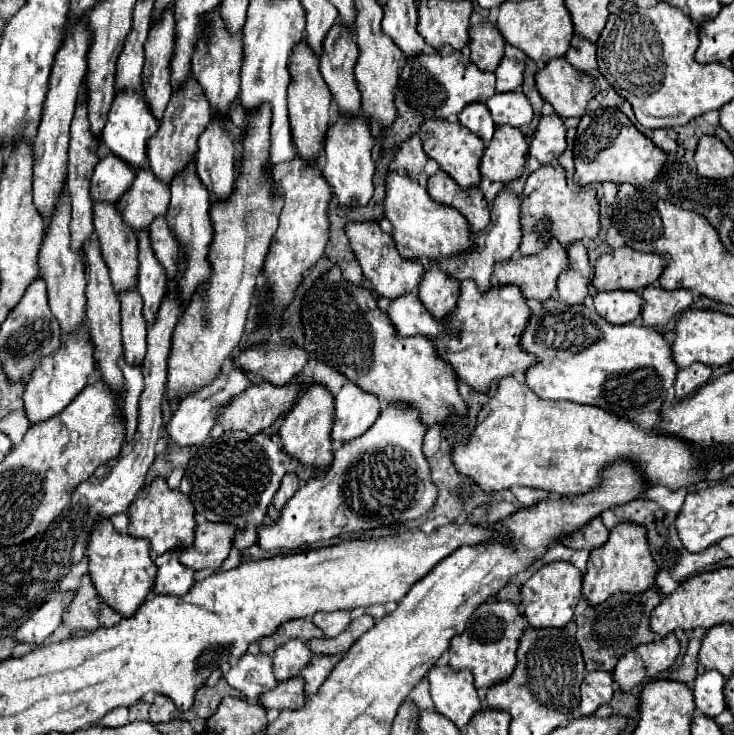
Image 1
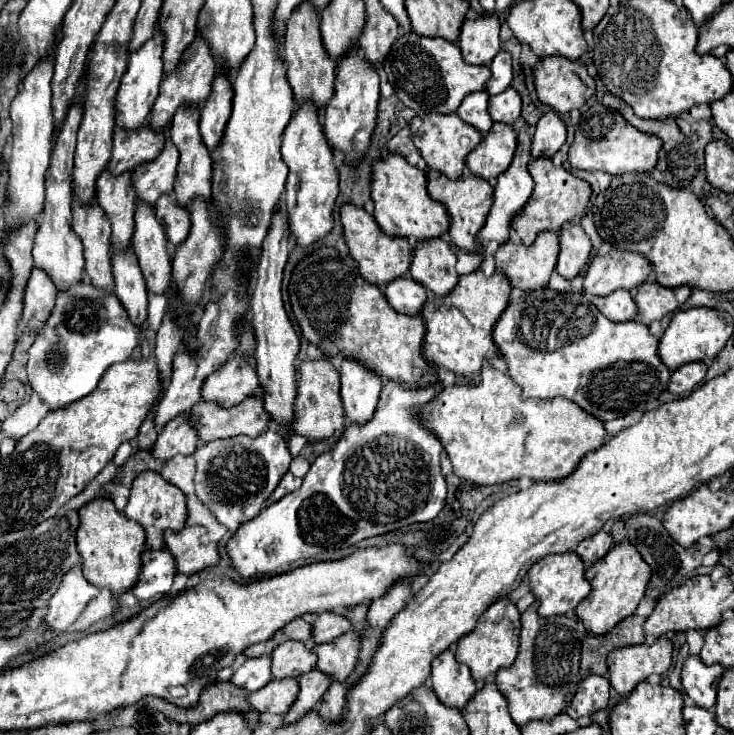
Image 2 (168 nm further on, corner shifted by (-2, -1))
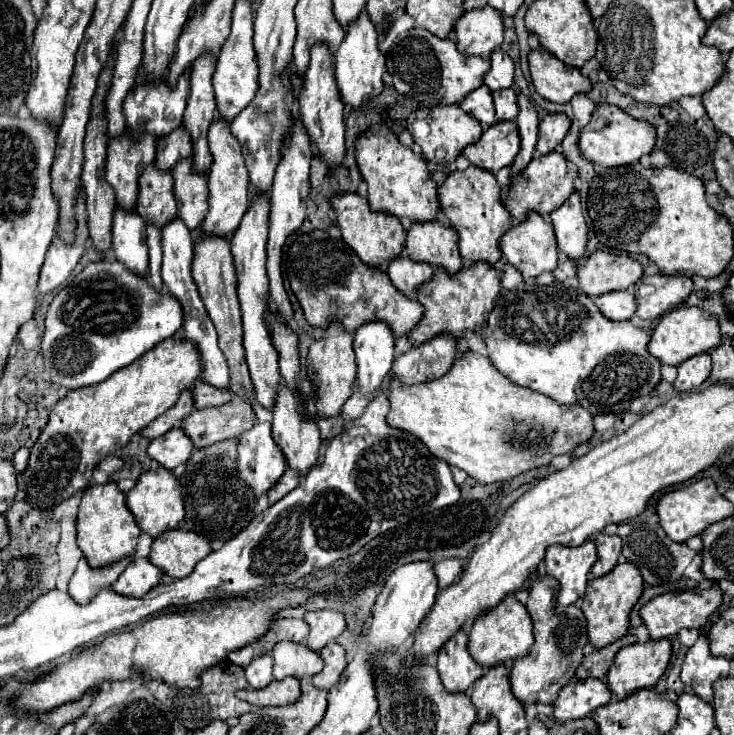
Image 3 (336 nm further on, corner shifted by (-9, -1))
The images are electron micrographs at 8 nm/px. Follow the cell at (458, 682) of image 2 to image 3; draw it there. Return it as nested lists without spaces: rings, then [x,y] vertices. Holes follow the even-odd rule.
[[[460,630],[438,652],[438,672],[448,692],[466,692],[480,676],[486,674],[482,666],[472,662],[466,646],[468,636]]]

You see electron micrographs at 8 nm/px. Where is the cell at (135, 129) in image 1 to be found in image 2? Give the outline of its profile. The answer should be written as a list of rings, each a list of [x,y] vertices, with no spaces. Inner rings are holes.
[[[155,28],[153,38],[131,52],[129,66],[127,66],[125,76],[121,78],[117,104],[115,104],[115,108],[117,108],[117,116],[115,116],[117,126],[133,130],[133,128],[143,126],[143,122],[147,120],[149,110],[153,108],[153,102],[159,94],[159,84],[161,84],[161,78],[163,78],[163,58],[161,58],[161,54],[163,54],[163,32],[159,28]]]

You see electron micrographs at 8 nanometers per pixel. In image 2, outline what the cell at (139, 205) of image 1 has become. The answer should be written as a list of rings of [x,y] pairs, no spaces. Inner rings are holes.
[[[165,142],[165,148],[155,160],[143,162],[133,170],[133,184],[137,198],[149,204],[155,204],[157,198],[173,190],[173,178],[179,162],[179,152],[173,142]]]

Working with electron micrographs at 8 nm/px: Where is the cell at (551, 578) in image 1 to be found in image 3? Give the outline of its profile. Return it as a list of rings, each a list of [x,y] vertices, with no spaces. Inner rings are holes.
[[[586,542],[578,548],[568,546],[550,546],[546,550],[546,574],[560,584],[556,614],[564,612],[566,606],[574,604],[586,594],[588,572],[596,562],[596,546]]]

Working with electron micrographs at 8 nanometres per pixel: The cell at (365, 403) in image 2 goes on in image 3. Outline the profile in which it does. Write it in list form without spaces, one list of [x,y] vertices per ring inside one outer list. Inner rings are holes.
[[[384,322],[360,326],[354,334],[354,352],[358,366],[358,390],[364,398],[374,398],[394,362],[392,330]]]

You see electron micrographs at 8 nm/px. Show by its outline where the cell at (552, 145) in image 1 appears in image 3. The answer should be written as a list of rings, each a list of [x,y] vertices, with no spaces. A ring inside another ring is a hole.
[[[546,114],[540,120],[540,138],[536,144],[536,152],[550,154],[570,130],[570,118],[566,114]]]

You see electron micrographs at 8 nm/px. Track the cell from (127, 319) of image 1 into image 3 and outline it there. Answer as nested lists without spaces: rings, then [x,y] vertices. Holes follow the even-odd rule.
[[[116,208],[112,226],[112,244],[116,260],[138,276],[148,274],[148,244],[146,224],[138,212],[124,212]]]

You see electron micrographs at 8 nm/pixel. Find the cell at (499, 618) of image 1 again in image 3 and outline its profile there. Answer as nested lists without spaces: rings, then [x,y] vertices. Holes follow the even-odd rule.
[[[508,594],[494,610],[490,610],[488,614],[480,616],[470,634],[468,634],[470,642],[468,642],[468,650],[472,654],[472,658],[484,666],[484,668],[494,668],[506,662],[514,662],[516,658],[522,658],[524,654],[528,654],[534,636],[532,636],[532,620],[524,608],[524,604],[520,604],[514,594]]]

